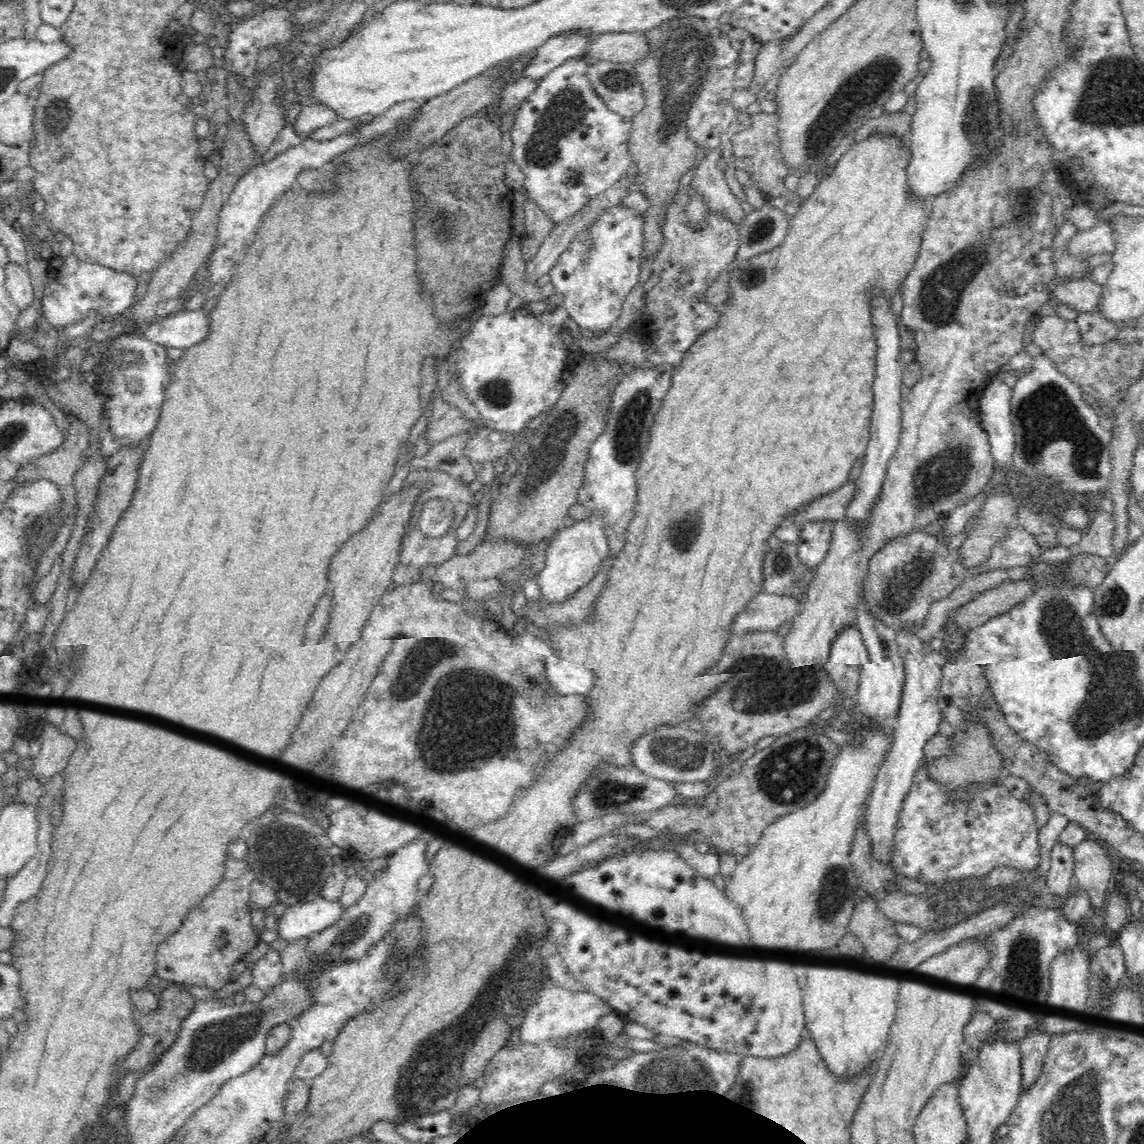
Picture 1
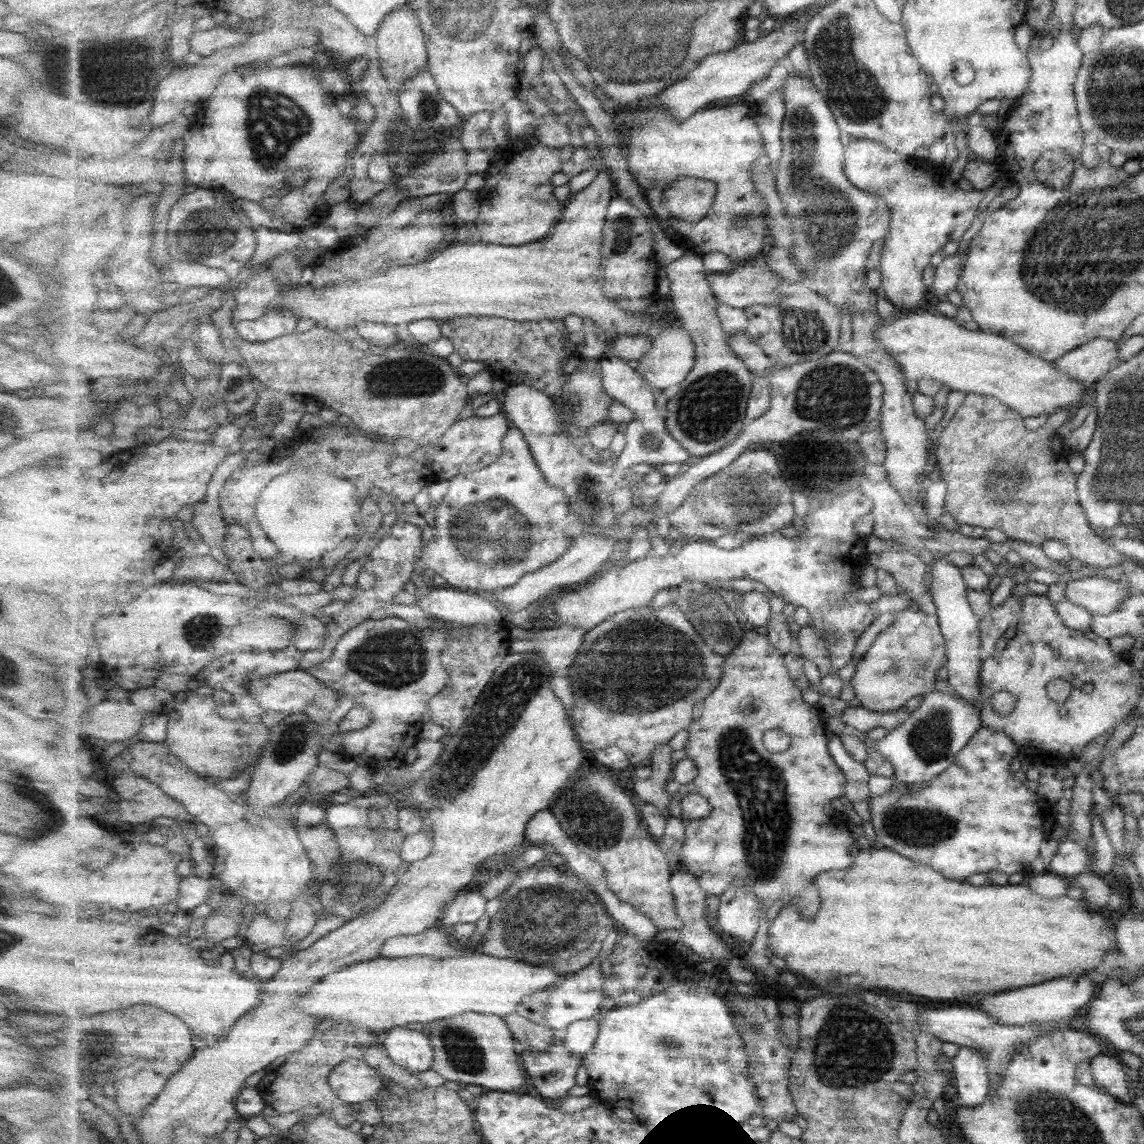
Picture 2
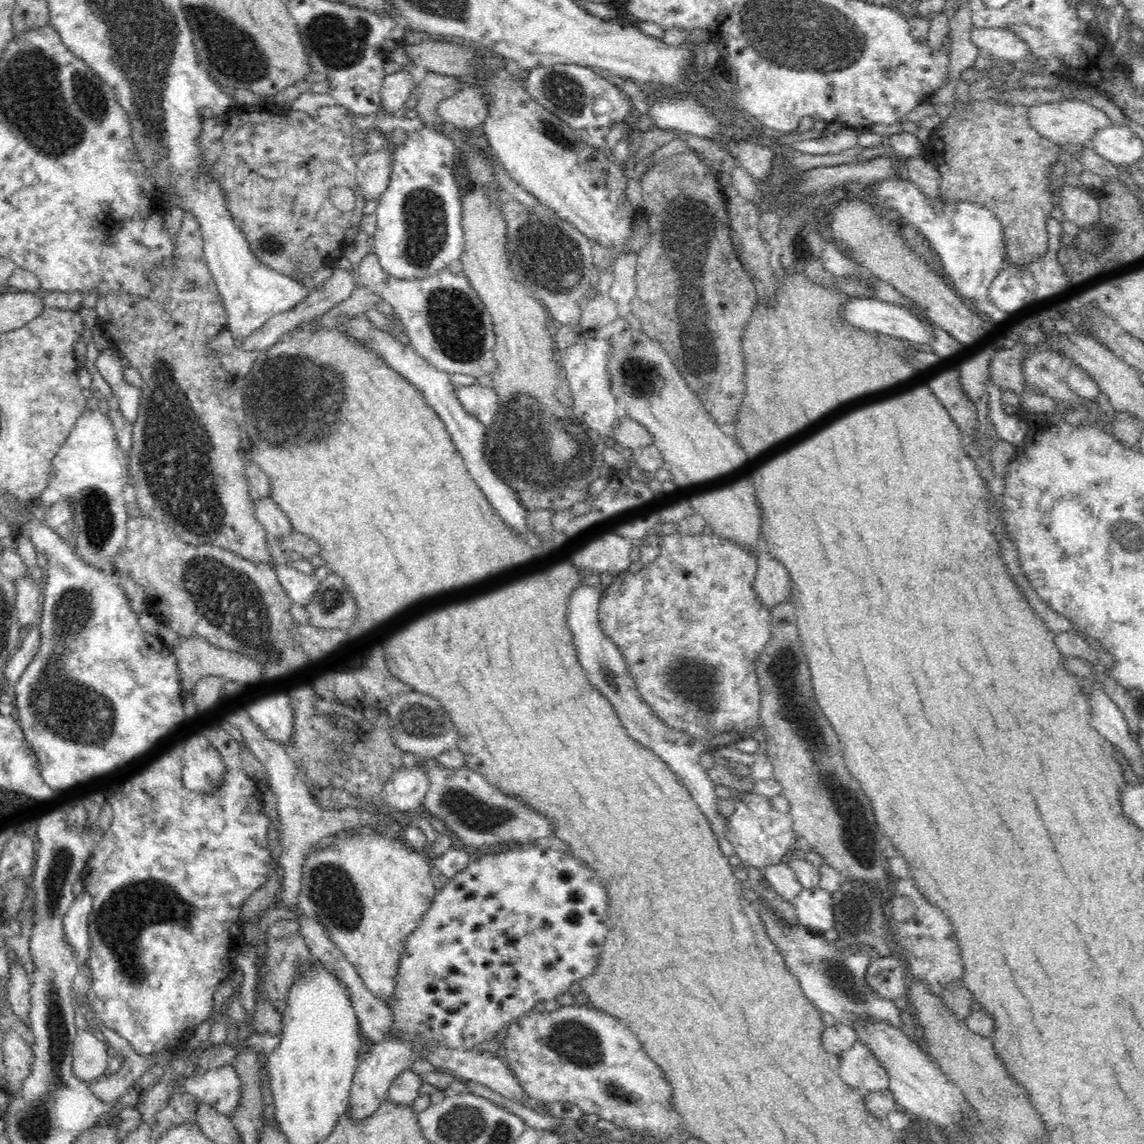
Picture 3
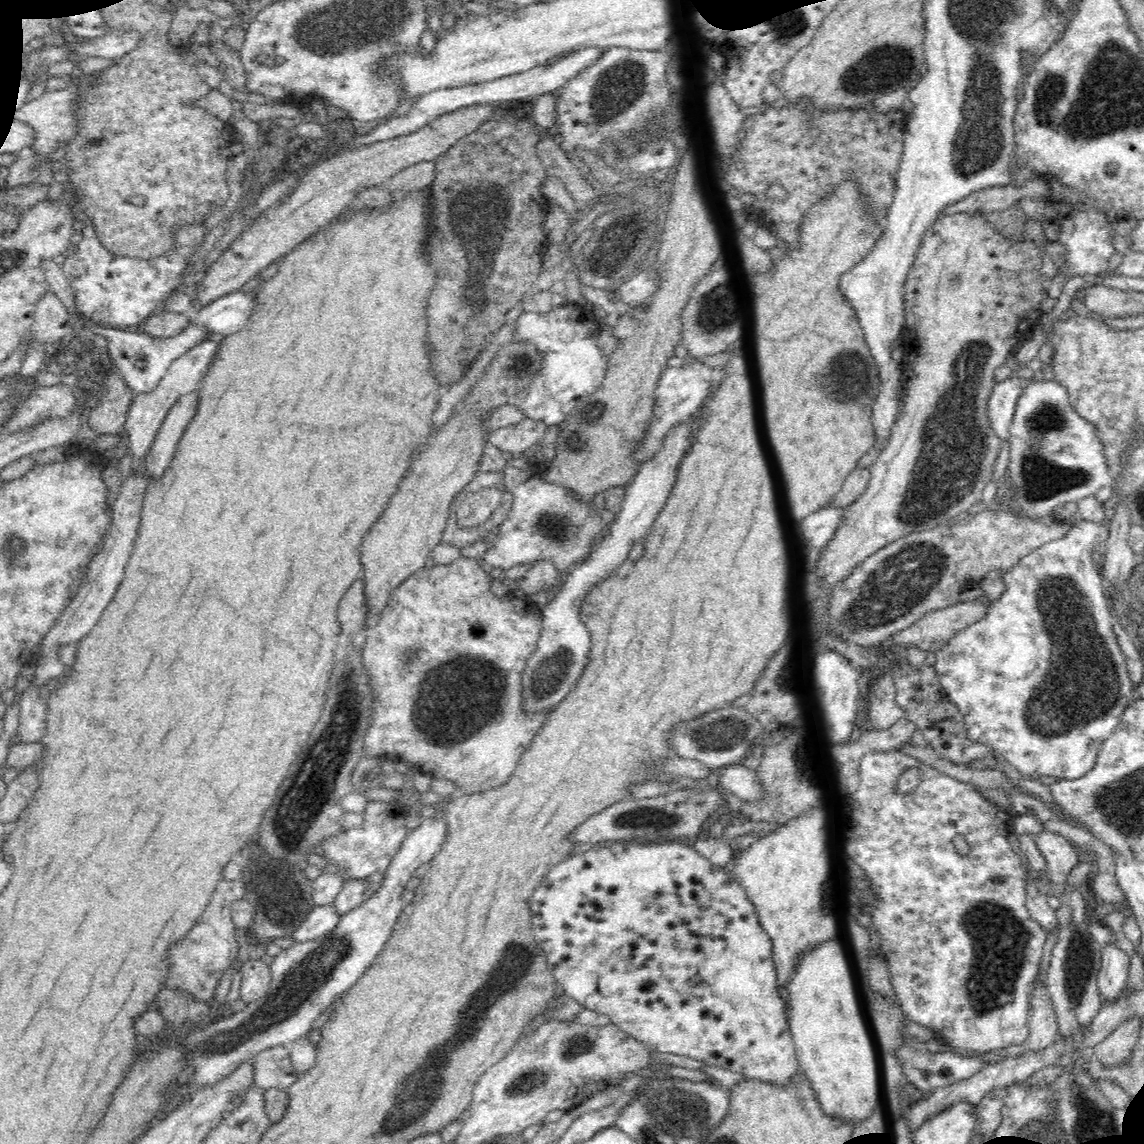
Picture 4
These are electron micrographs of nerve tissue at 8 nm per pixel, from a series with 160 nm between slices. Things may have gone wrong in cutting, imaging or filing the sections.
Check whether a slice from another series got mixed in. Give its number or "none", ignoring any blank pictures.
2

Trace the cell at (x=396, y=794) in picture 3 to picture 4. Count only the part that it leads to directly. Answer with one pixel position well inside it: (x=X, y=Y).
(x=742, y=782)

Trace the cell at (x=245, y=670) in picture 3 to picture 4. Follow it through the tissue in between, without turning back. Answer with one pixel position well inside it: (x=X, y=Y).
(x=931, y=633)

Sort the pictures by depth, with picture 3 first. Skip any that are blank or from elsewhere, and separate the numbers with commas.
3, 4, 1

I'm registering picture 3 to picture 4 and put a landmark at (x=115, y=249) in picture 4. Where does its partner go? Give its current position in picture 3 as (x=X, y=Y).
(x=1041, y=268)

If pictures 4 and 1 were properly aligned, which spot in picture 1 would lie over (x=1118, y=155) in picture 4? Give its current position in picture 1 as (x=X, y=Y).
(x=1110, y=153)

